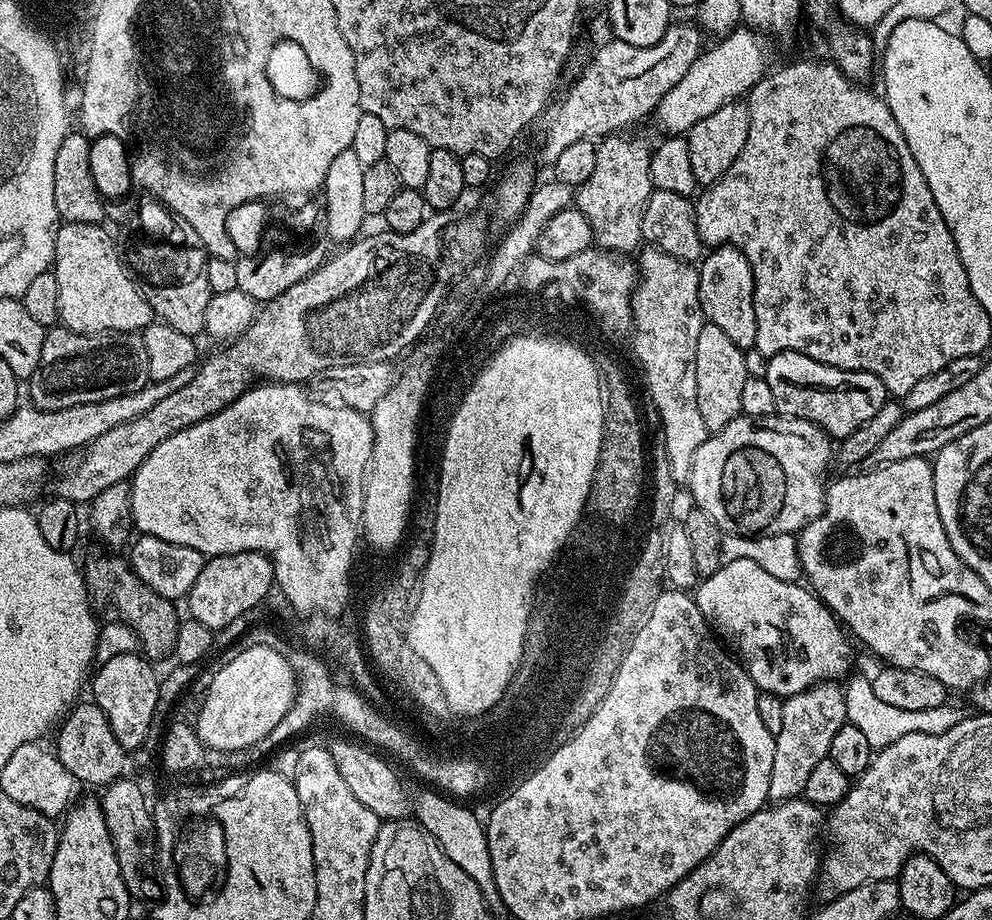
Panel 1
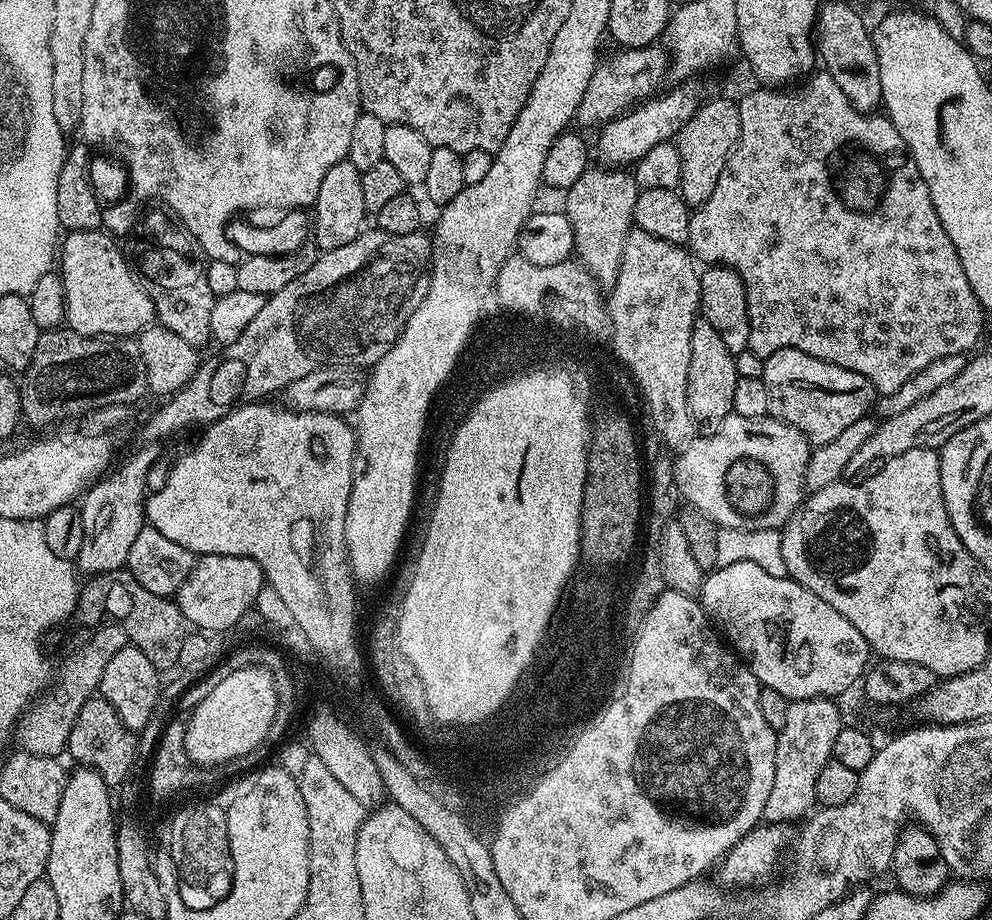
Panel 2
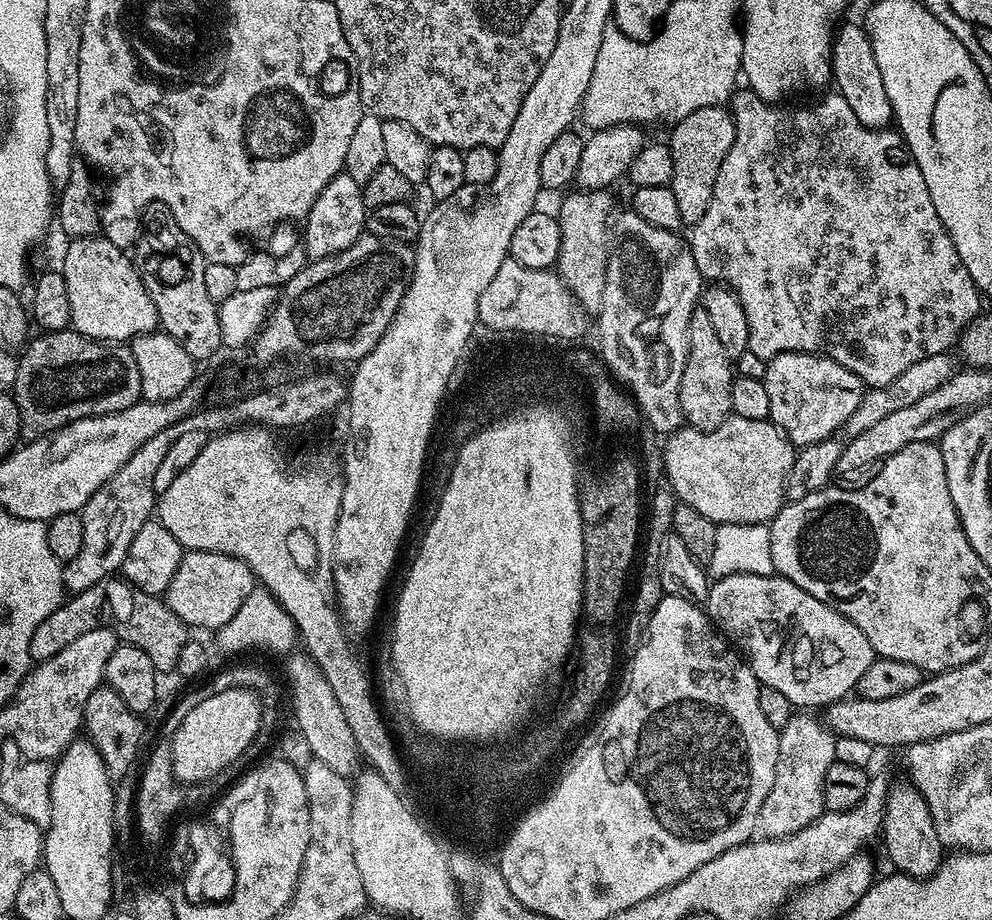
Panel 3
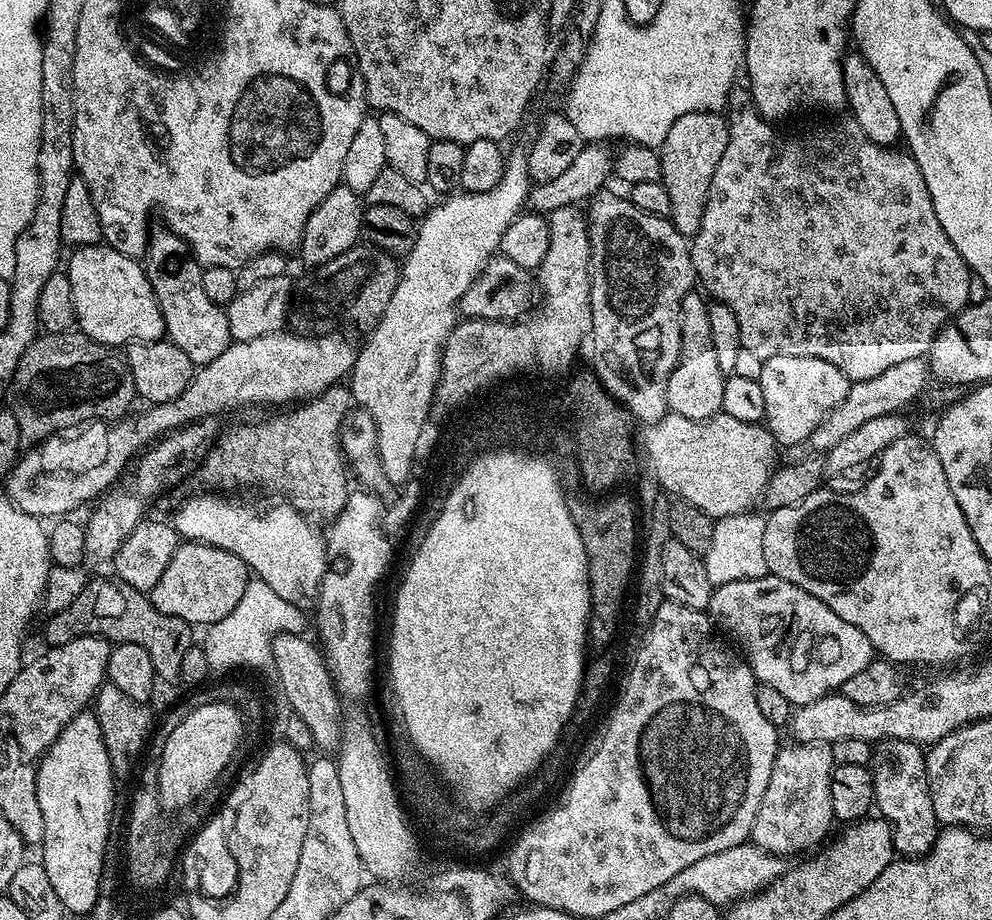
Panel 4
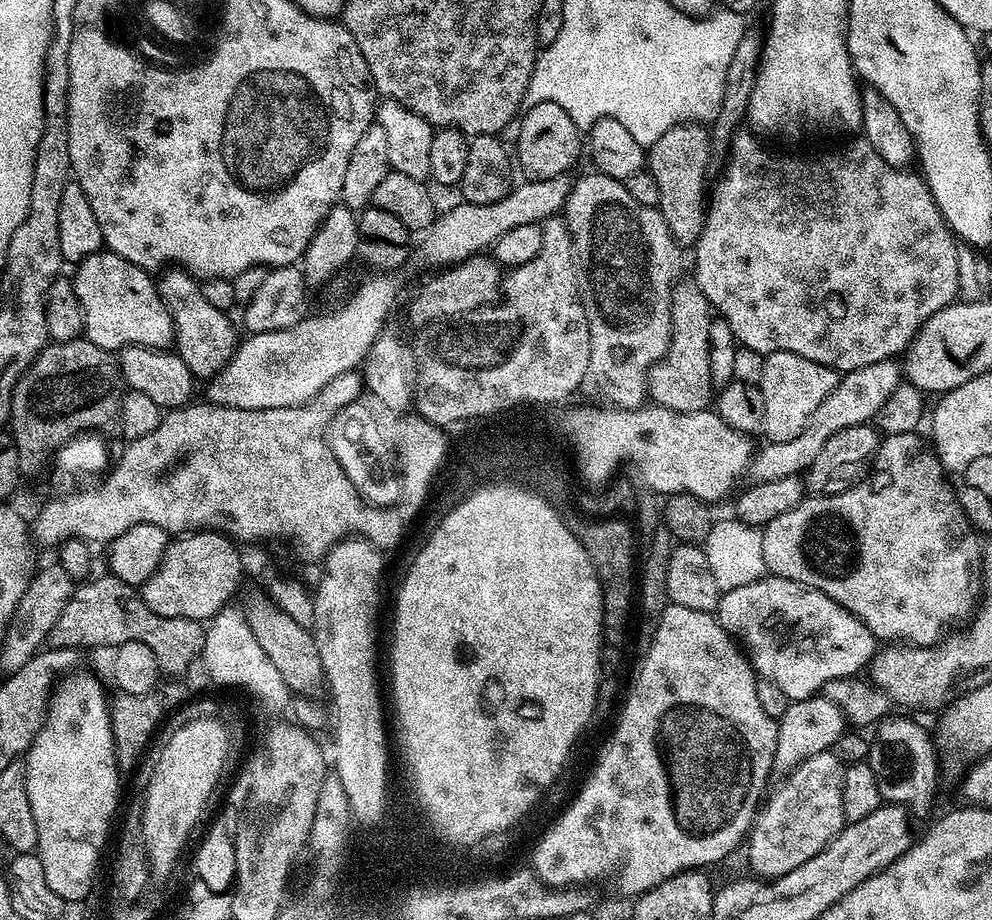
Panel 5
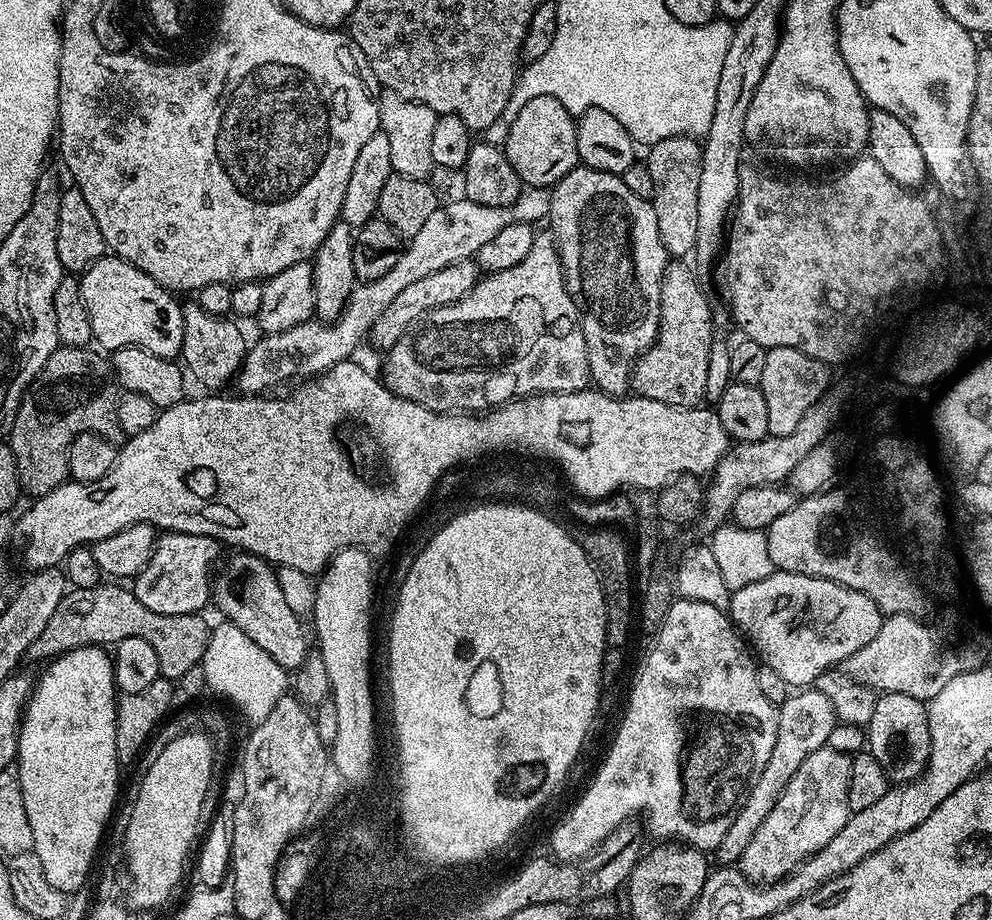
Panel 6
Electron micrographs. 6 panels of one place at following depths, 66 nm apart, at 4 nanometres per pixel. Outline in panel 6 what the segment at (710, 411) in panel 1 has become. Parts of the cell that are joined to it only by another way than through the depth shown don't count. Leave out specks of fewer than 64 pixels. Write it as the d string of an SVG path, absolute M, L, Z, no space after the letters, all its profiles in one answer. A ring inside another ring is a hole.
M672 262L664 271L660 287L660 329L656 335L656 343L648 347L632 367L630 388L635 395L654 398L670 406L695 408L704 400L706 390L706 365L710 363L710 350L714 339L714 333L712 333L714 308L713 305L708 305L708 300L704 297L699 282L696 281L697 273L691 267L689 268L684 265L684 262Z

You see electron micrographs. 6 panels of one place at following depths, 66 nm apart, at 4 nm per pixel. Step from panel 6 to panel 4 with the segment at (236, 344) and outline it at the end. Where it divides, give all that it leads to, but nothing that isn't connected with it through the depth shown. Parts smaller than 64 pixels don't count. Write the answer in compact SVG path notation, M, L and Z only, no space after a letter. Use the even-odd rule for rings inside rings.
M171 230L163 231L151 233L142 257L144 273L160 307L167 339L190 358L193 366L209 364L233 342L228 313L221 305L210 302L210 297L202 290L204 268L195 256L189 254L188 243Z

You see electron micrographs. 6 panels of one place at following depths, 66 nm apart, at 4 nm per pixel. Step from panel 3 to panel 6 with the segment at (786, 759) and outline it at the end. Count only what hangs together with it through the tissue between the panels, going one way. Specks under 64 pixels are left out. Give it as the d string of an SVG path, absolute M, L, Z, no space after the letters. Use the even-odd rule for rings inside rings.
M827 746L814 750L798 774L790 778L790 786L782 790L782 798L774 802L774 810L766 822L758 826L750 846L742 854L739 870L745 878L759 886L774 884L795 872L818 850L822 850L846 826L850 815L848 795L850 794L850 766L852 757Z

